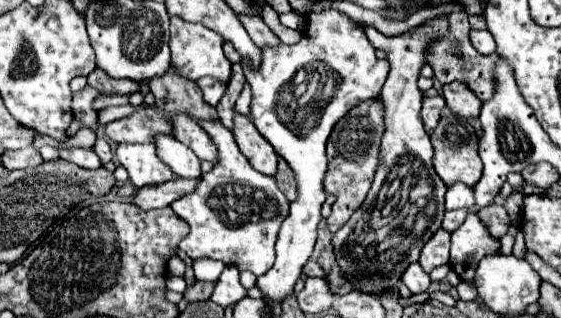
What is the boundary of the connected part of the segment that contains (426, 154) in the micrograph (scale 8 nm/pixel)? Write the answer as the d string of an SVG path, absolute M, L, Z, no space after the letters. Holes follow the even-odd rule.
M437 16L431 18L419 30L409 30L401 36L383 36L379 30L371 26L361 26L377 50L387 52L387 60L391 64L389 78L379 94L379 102L383 104L385 118L385 134L381 138L379 150L379 166L375 172L373 186L365 198L365 202L355 210L349 222L333 234L331 246L341 270L341 276L353 284L355 290L365 294L383 294L385 290L395 290L401 282L403 272L411 262L419 260L421 248L427 240L441 228L441 220L445 214L445 190L443 182L433 170L431 156L433 148L429 142L429 134L421 122L421 100L423 94L417 86L417 78L421 68L427 64L425 46L447 30L447 18ZM369 206L393 206L391 214L383 214L381 208L369 212Z

